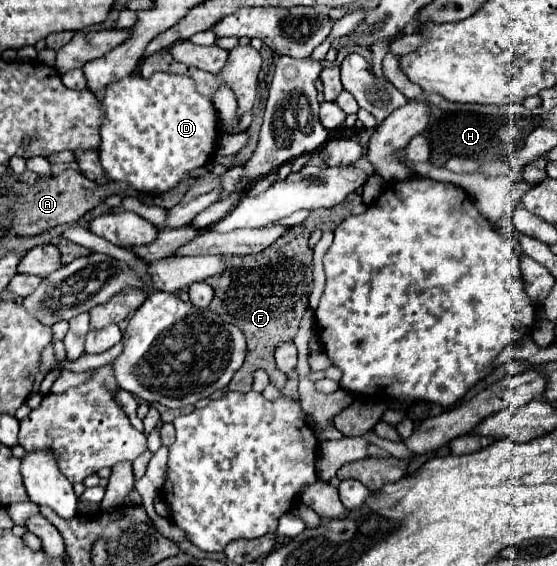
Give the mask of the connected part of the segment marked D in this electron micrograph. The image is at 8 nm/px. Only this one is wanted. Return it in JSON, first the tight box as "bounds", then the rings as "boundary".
{"bounds":[99,72,219,192],"boundary":[[[155,72],[151,78],[131,74],[119,82],[111,82],[101,98],[103,122],[101,122],[101,144],[99,158],[109,180],[127,182],[137,192],[169,192],[193,170],[205,166],[215,150],[219,138],[217,110],[213,102],[197,92],[195,80],[187,74],[165,74]]]}

